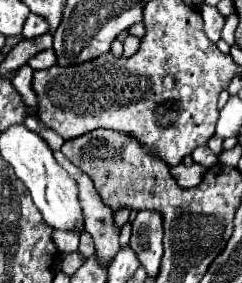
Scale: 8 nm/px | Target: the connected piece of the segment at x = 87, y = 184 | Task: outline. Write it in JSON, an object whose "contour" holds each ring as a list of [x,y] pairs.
{"contour":[[[54,151],[56,161],[70,173],[70,177],[76,179],[78,185],[78,201],[84,209],[84,229],[92,235],[96,245],[96,255],[102,263],[110,263],[112,257],[120,249],[120,229],[114,225],[114,211],[102,201],[102,197],[96,193],[94,183],[86,173],[82,173],[76,165],[72,165],[60,151]]]}

